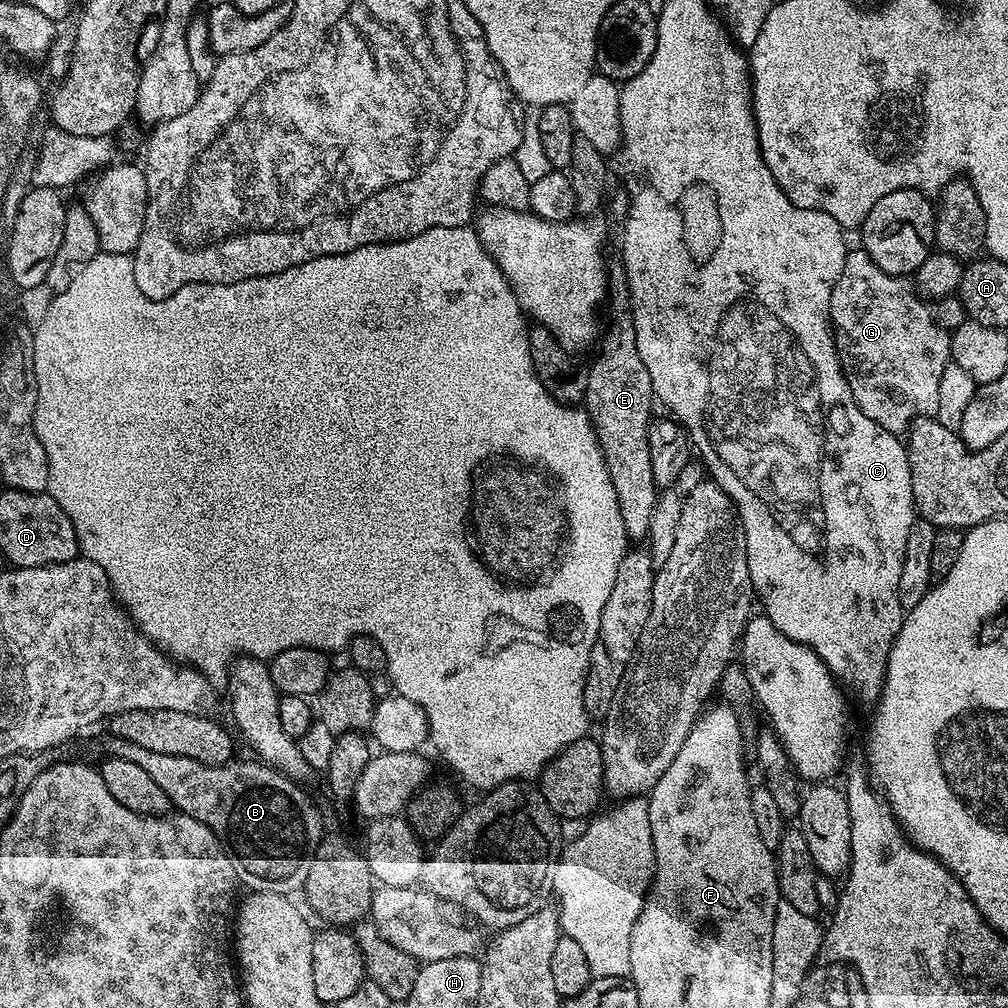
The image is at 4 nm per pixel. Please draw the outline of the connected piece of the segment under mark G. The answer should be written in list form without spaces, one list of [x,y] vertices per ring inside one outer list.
[[[852,250],[830,294],[832,335],[836,338],[836,352],[850,386],[850,394],[854,394],[854,402],[858,402],[866,418],[878,422],[882,430],[897,434],[907,433],[919,416],[936,415],[942,372],[952,359],[950,333],[934,322],[931,307],[915,287],[906,281],[904,276],[894,276],[879,268],[869,252]]]

